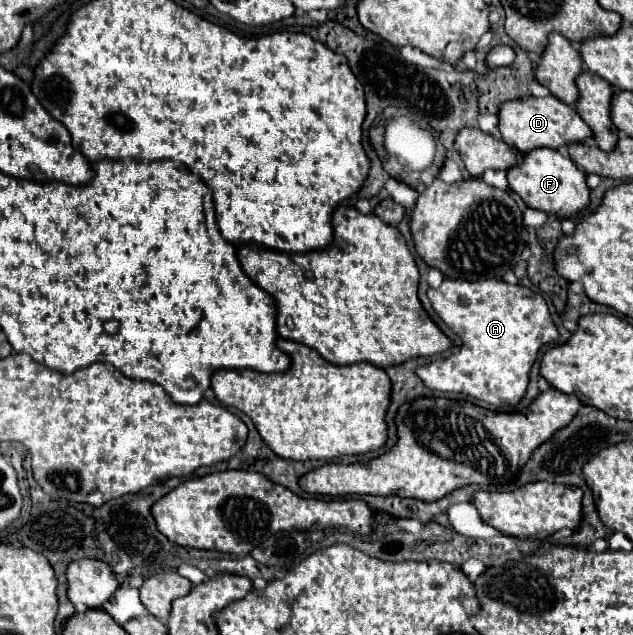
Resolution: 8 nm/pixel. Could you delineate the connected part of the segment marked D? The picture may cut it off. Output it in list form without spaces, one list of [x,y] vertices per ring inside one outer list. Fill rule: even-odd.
[[[548,95],[544,99],[530,97],[530,99],[516,99],[516,101],[504,103],[500,107],[498,117],[500,117],[498,129],[502,133],[502,141],[506,141],[512,149],[516,147],[516,151],[520,153],[528,153],[528,151],[542,149],[542,147],[562,149],[564,145],[592,139],[590,127],[586,127],[586,123],[576,113],[576,109],[562,103],[554,95]]]

